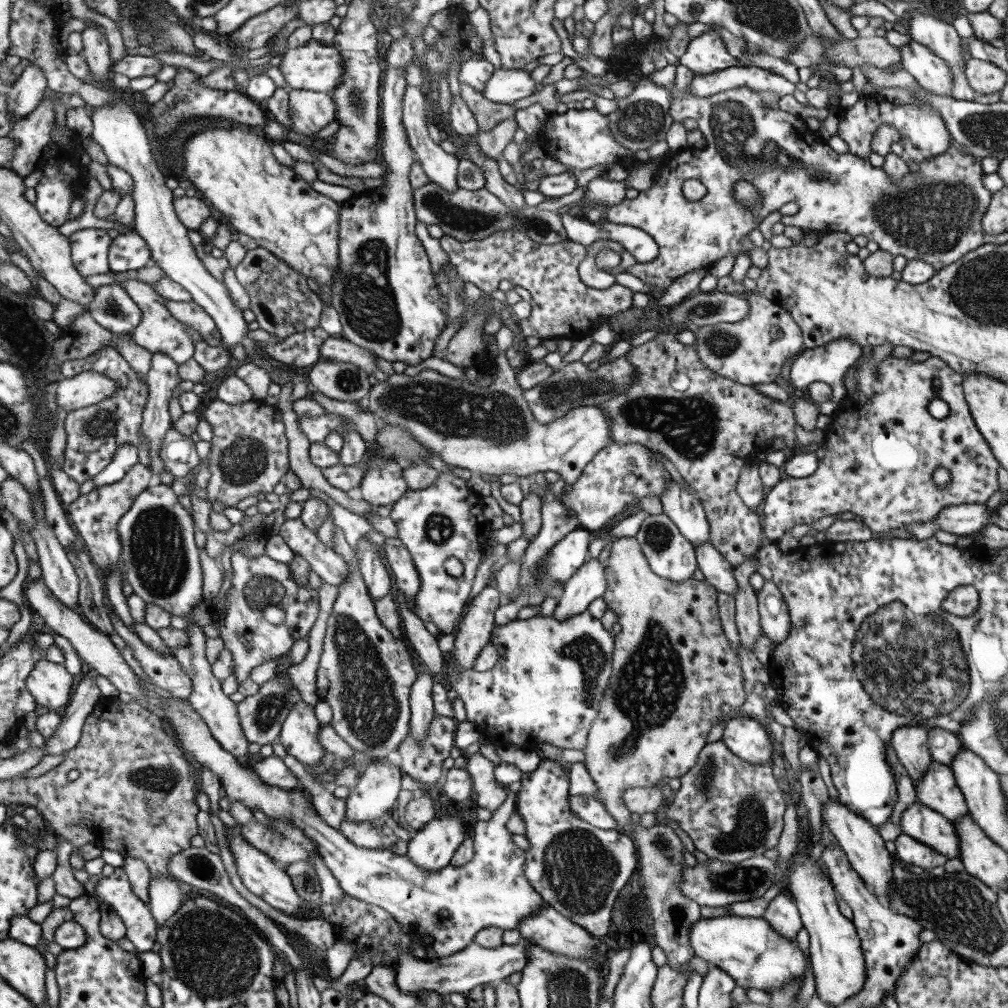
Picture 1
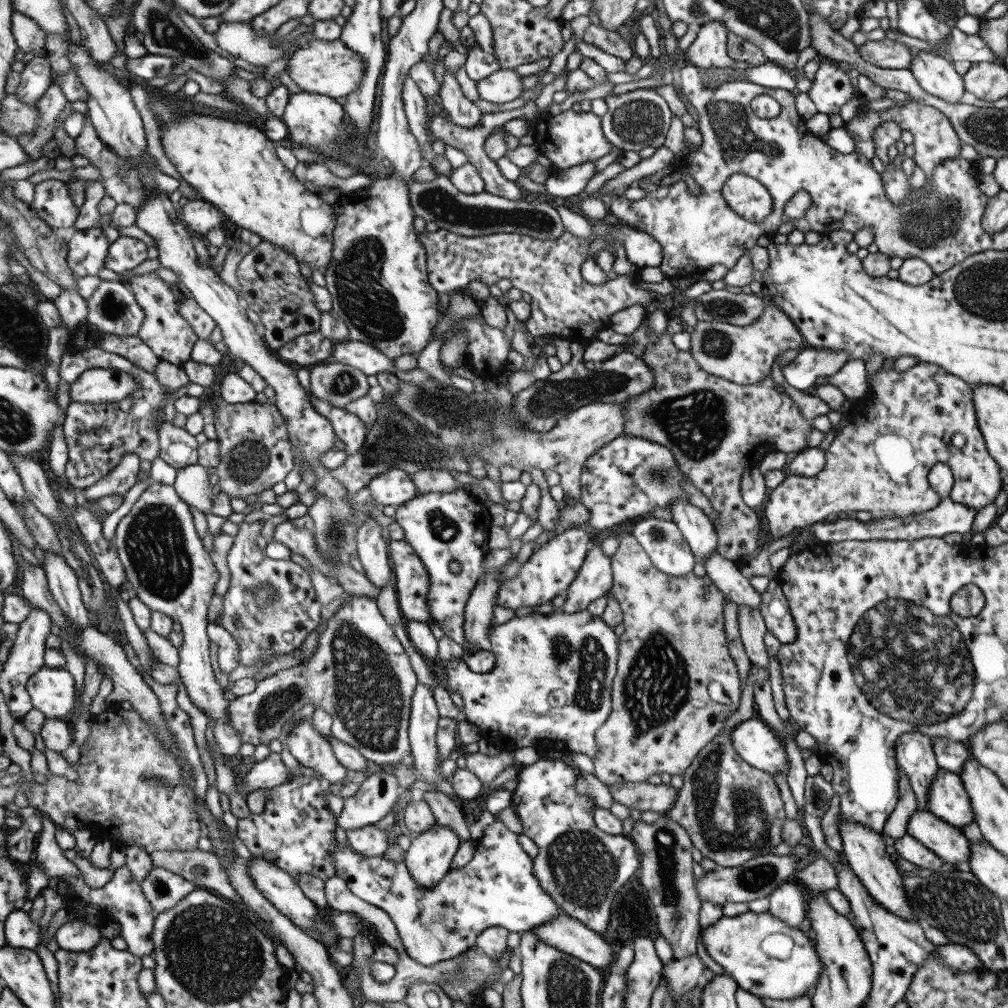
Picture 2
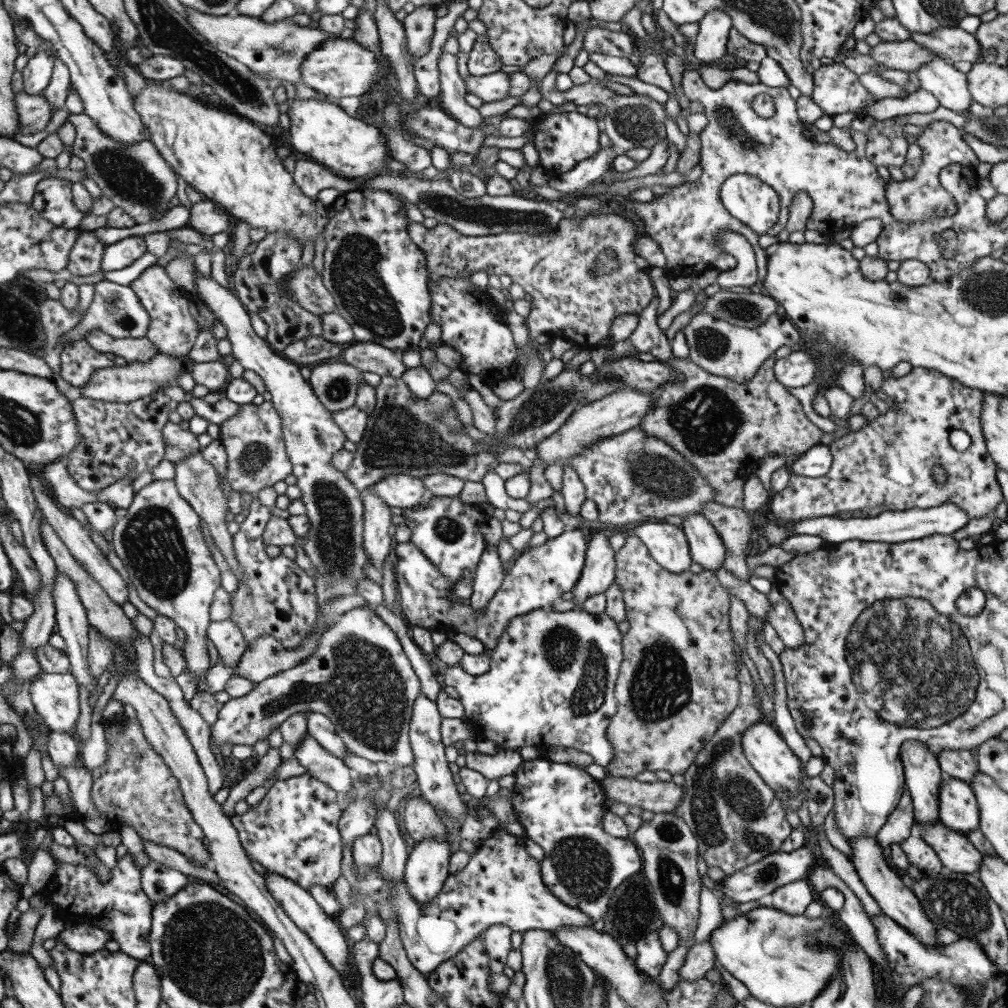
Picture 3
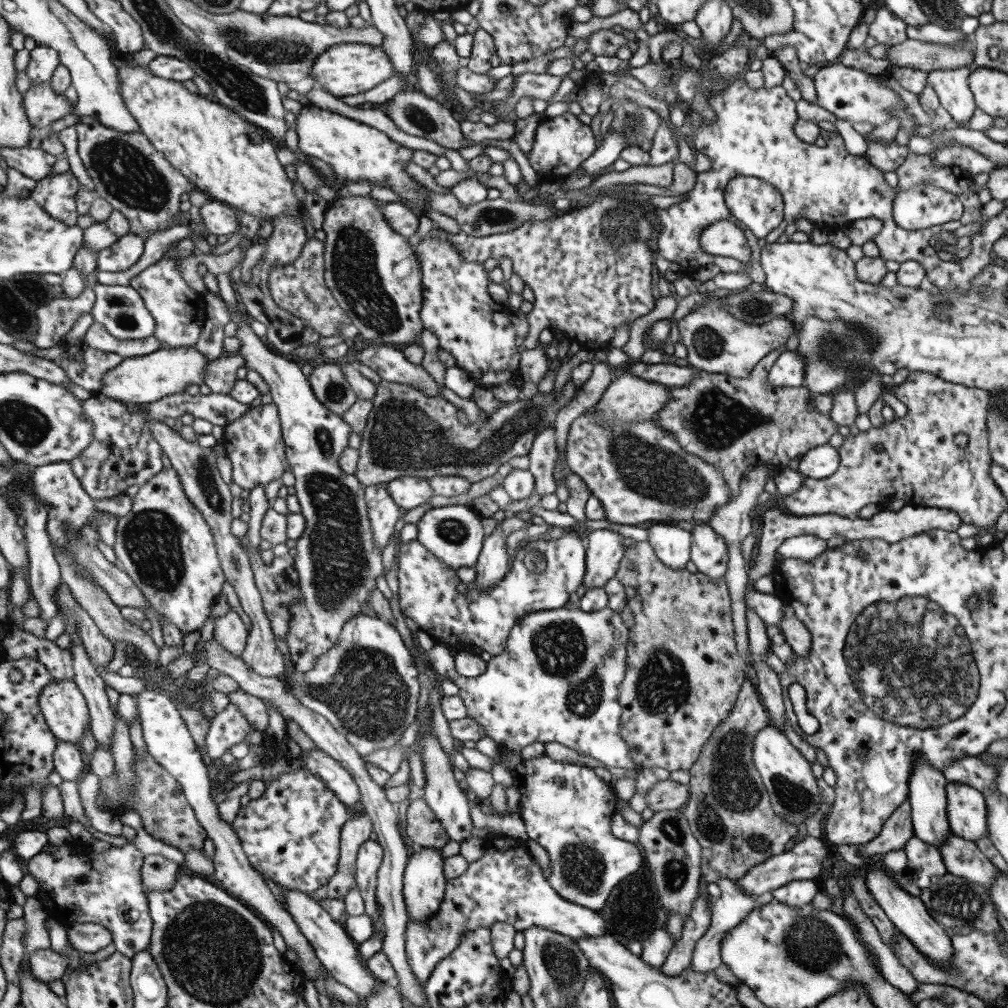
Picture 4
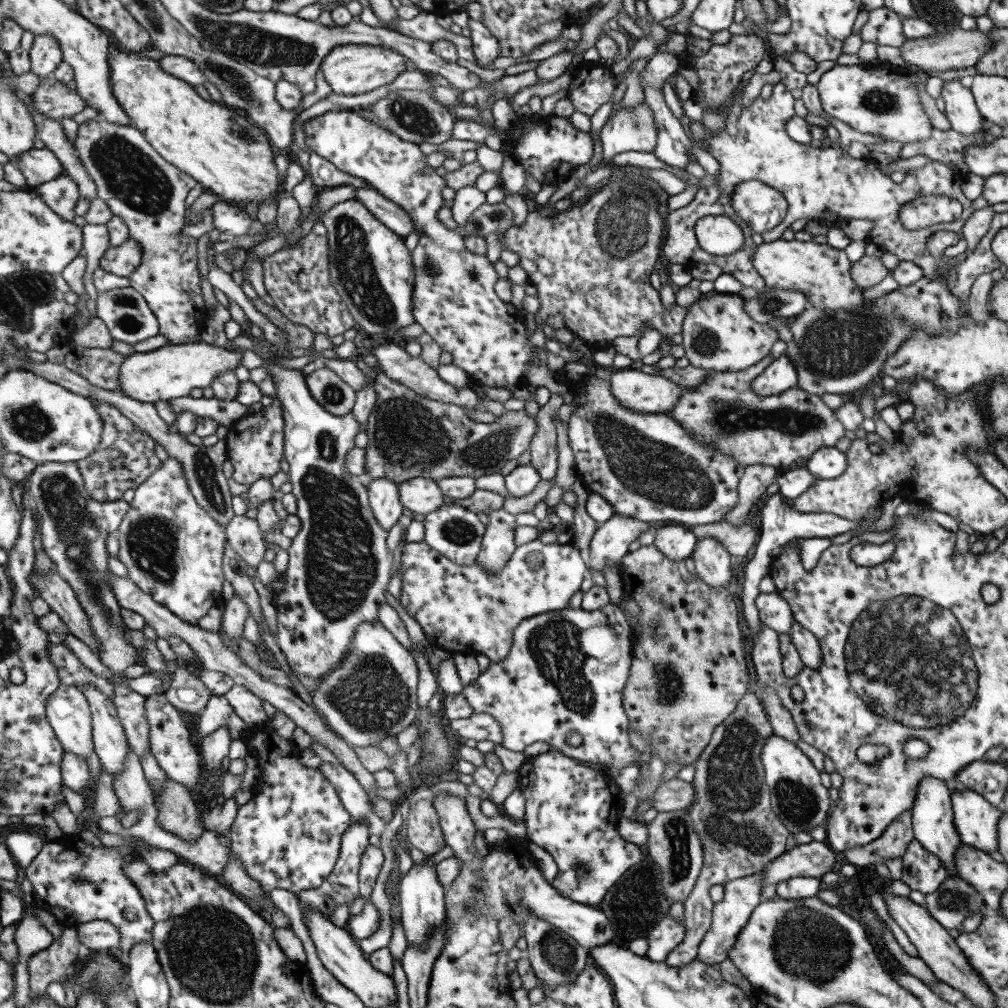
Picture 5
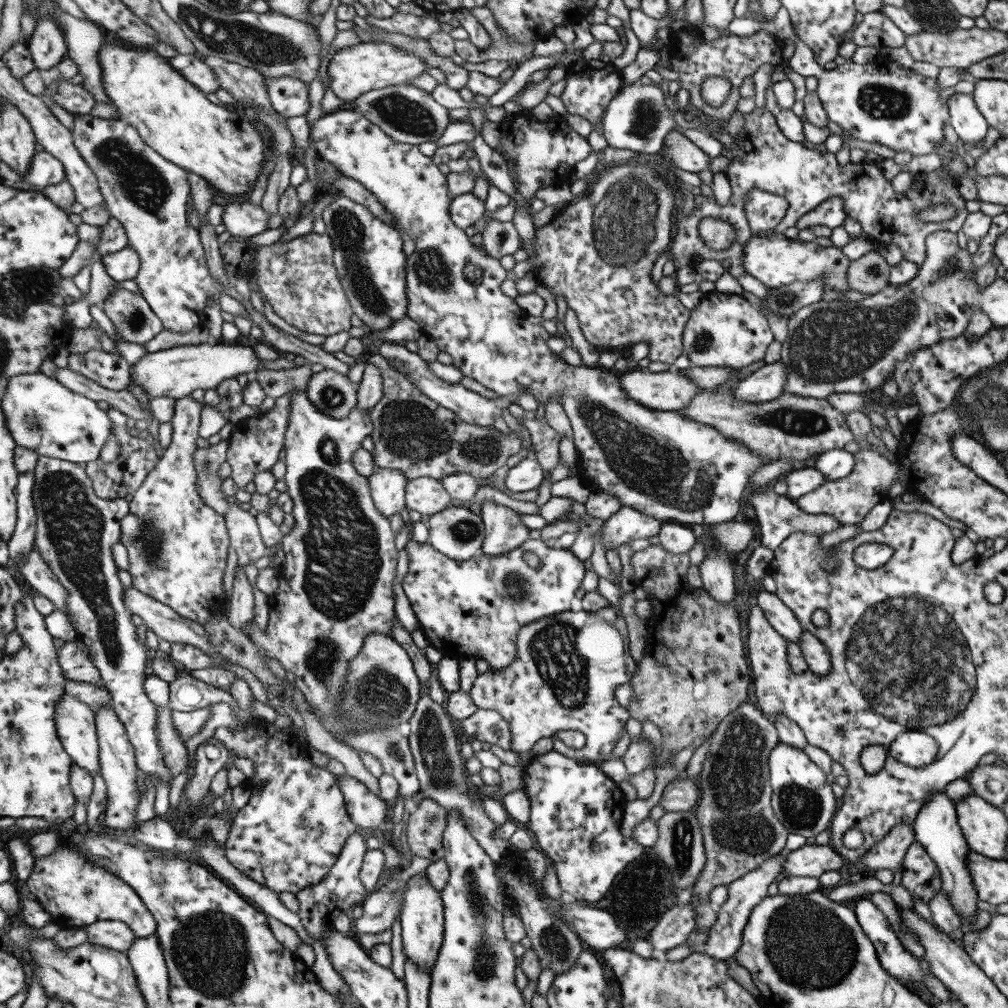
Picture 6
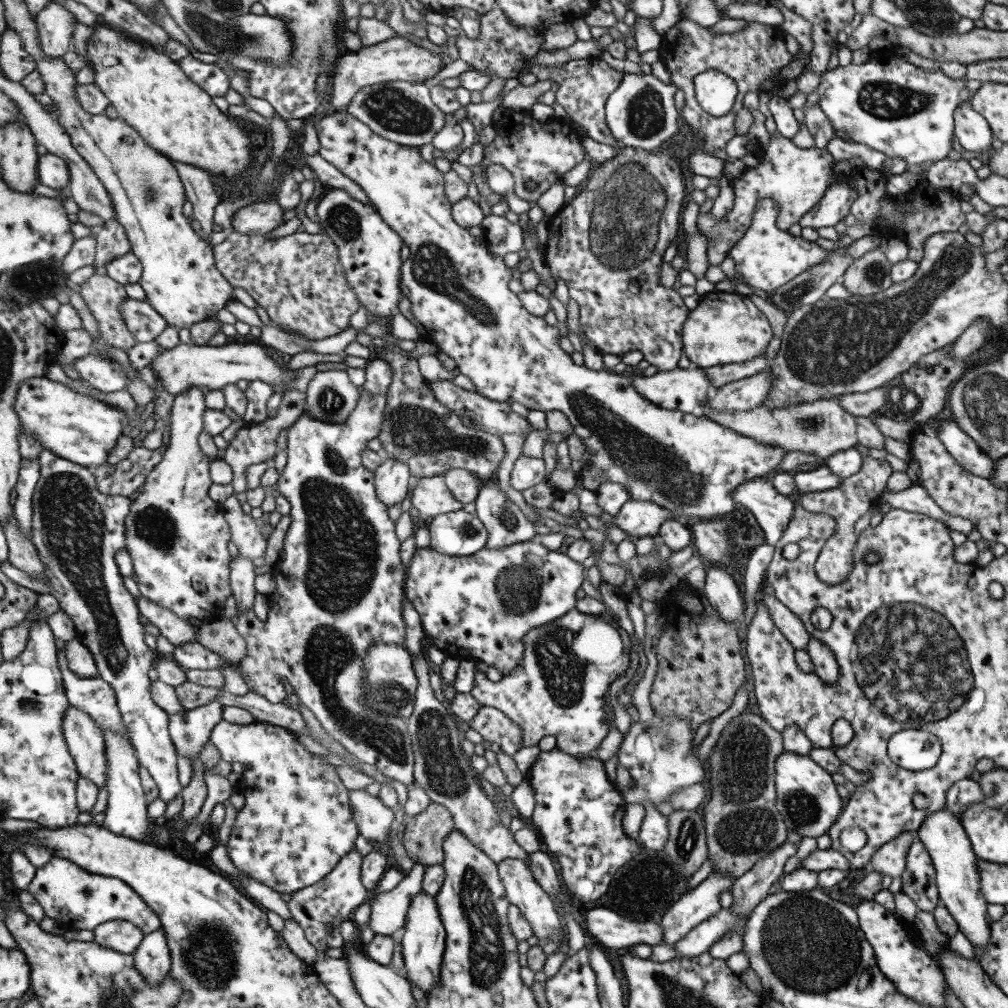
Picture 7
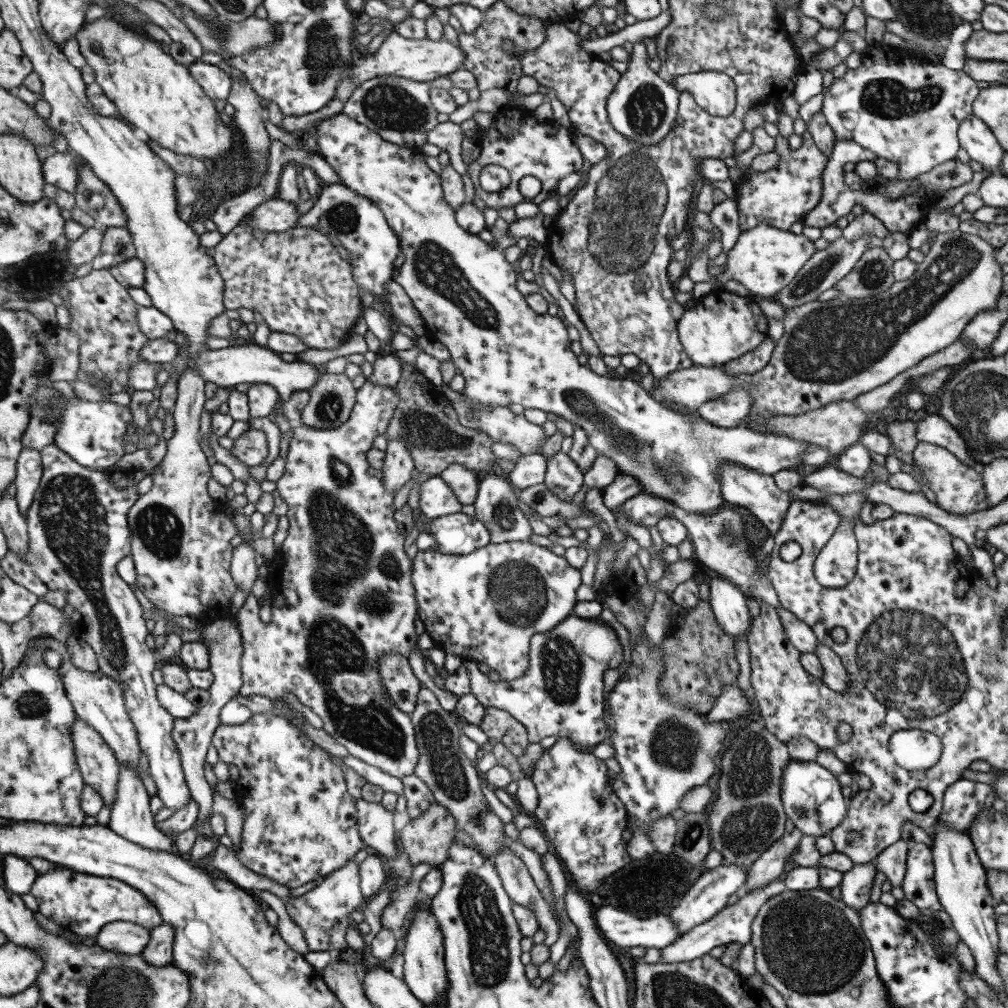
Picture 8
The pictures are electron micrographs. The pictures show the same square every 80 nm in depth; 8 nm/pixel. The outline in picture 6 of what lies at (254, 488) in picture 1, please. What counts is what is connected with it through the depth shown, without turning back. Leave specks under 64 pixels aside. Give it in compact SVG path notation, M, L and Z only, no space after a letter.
M286 394L276 398L274 407L265 413L243 419L236 424L229 438L228 462L232 466L232 480L236 486L244 490L249 482L255 482L258 474L271 471L279 462L281 452L285 448L286 432L292 413L292 396Z

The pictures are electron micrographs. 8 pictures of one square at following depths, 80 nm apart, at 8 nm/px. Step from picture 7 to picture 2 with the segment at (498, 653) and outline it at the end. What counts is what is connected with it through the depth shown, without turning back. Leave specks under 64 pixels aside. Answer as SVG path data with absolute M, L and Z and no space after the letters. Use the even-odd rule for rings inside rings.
M571 527L536 547L533 554L518 568L518 573L501 583L495 606L511 609L518 614L531 606L549 603L555 596L563 594L579 571L591 541L583 527ZM391 540L387 545L392 585L397 605L403 619L430 624L425 596L429 592L429 577L419 557L403 540Z

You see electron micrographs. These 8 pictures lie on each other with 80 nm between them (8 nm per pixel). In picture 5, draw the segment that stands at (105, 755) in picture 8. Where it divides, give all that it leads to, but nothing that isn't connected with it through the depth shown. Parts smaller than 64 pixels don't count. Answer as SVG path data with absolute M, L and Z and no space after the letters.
M61 685L48 698L48 719L65 750L82 756L86 761L93 751L95 753L91 704L79 685Z

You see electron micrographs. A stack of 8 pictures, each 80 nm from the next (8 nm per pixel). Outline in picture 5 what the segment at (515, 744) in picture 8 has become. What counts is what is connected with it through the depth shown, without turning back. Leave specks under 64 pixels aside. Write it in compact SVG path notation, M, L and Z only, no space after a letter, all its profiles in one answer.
M472 713L467 718L446 721L446 726L460 737L460 741L471 739L476 742L489 740L493 744L501 744L503 735L497 721L488 714Z

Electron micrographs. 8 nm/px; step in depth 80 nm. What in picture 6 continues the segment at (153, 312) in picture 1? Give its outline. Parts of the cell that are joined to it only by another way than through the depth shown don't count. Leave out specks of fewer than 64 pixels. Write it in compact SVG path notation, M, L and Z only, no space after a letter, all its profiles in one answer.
M72 117L73 143L97 175L105 206L124 223L130 245L141 258L140 273L135 277L139 291L163 321L164 329L195 330L204 322L209 298L217 301L223 286L209 274L199 229L191 227L187 219L191 184L186 169L161 156L135 126L120 118Z

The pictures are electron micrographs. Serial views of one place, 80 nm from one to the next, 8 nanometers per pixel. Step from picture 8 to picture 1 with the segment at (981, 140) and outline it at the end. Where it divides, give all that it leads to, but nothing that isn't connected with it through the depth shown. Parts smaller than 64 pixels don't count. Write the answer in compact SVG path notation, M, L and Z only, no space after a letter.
M910 39L907 46L899 48L899 55L901 55L901 68L906 70L921 88L933 95L951 97L949 69L925 46Z

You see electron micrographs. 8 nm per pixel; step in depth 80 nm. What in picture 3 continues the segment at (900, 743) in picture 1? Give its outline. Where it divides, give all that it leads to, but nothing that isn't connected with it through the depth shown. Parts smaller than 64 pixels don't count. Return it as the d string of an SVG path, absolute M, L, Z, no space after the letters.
M909 740L901 743L900 763L904 786L911 797L915 824L939 823L937 793L943 774L936 756L923 743Z

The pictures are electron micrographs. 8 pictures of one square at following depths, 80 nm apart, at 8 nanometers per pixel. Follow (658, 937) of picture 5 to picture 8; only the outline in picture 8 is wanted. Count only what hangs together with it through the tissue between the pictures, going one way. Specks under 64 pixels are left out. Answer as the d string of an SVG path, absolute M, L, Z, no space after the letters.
M736 864L729 866L718 865L717 867L703 871L697 880L685 891L685 894L676 902L674 907L668 912L670 921L679 931L679 935L693 929L695 925L701 924L715 916L722 908L725 908L726 900L731 894L739 894L742 884L745 882L747 868L741 868Z

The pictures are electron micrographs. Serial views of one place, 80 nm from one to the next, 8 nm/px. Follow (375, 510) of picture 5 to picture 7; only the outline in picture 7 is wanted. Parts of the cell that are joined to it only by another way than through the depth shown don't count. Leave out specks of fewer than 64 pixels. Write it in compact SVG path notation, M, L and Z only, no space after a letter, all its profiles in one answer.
M386 459L373 471L373 487L377 500L387 508L401 503L410 476L409 469L403 463L397 459Z

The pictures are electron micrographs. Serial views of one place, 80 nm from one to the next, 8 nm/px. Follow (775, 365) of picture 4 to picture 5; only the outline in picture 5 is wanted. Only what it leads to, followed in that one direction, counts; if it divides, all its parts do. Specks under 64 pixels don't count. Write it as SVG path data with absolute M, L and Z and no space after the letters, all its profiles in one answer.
M782 354L769 361L762 369L761 374L751 381L751 386L753 393L769 396L795 387L796 382L797 375L792 361Z

